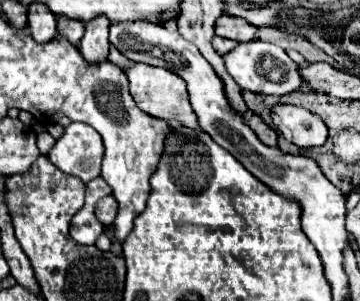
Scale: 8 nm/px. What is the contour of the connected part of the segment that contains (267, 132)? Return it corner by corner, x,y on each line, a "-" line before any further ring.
252,111
246,113
246,119
248,119
248,125
254,129
254,133
260,137
260,141
264,141
270,147
276,147
278,135
276,135
276,131
270,125
260,121
260,117
256,117
256,113
252,113

